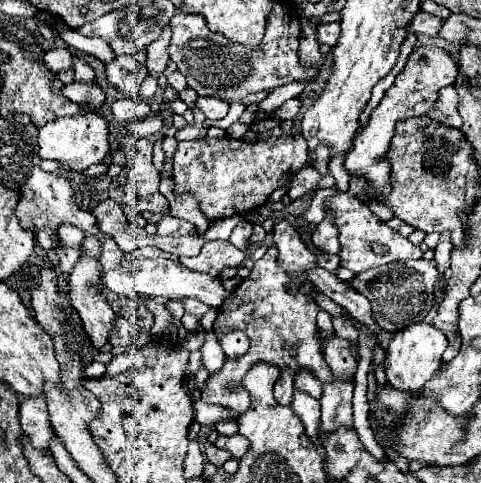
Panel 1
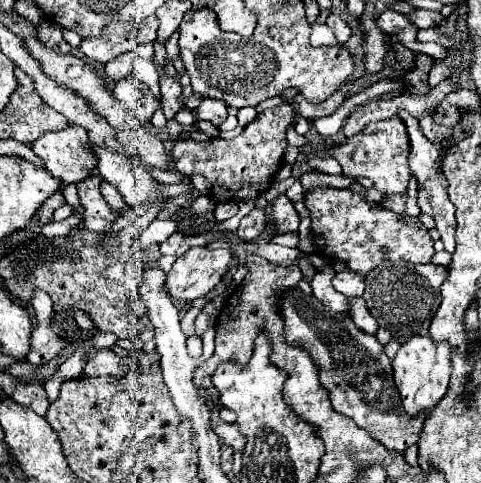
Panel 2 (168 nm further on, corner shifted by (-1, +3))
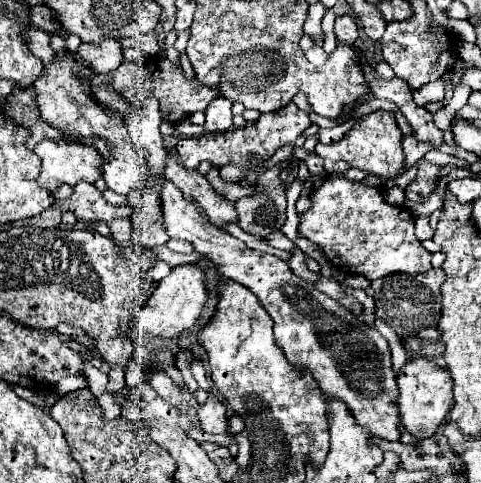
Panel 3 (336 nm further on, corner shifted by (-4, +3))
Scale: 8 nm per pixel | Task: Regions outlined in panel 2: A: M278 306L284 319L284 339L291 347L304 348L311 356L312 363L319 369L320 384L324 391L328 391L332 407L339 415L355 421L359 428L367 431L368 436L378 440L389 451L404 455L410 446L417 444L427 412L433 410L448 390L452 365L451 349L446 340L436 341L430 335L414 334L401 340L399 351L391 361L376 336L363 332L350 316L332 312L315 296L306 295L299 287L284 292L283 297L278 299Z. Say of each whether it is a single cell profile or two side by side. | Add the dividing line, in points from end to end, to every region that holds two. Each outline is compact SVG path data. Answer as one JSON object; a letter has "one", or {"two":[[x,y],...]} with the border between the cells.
{"A":{"two":[[392,361],[392,376],[402,407],[411,415],[422,410],[426,412]]}}

